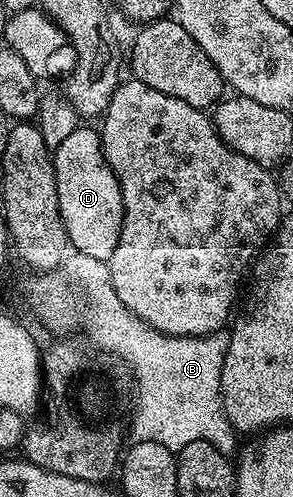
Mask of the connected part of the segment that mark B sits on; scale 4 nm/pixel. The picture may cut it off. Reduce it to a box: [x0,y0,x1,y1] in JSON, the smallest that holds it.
[27,251,237,457]

